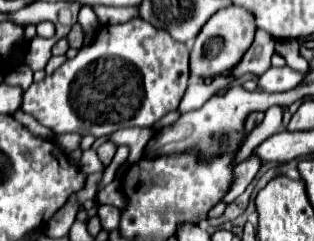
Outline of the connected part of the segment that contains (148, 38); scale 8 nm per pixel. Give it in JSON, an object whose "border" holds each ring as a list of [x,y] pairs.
{"border":[[[130,19],[130,21],[120,23],[120,25],[104,25],[104,27],[100,27],[100,31],[96,33],[96,37],[94,37],[90,47],[82,47],[80,53],[74,59],[68,59],[60,69],[56,69],[54,75],[48,75],[40,83],[32,83],[32,87],[28,91],[24,91],[24,99],[22,99],[22,107],[20,109],[24,113],[32,115],[40,125],[52,129],[56,135],[62,135],[62,133],[88,135],[90,133],[94,137],[102,137],[102,135],[110,135],[110,133],[114,133],[118,129],[126,129],[126,127],[152,127],[166,113],[178,109],[178,103],[180,103],[180,99],[182,99],[182,95],[186,91],[186,85],[188,85],[188,47],[184,43],[172,41],[172,37],[166,31],[152,27],[150,23],[146,23],[142,19]]]}

